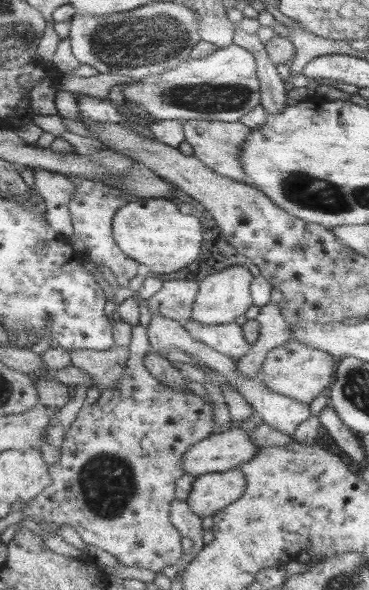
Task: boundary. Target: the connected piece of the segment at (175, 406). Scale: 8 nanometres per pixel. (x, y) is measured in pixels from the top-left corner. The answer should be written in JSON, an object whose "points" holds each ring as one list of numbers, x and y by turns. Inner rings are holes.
{"points":[[141,324,133,329,133,342,130,347,131,356,129,359,129,368,125,369,125,374,121,382,112,389,102,392,102,396,94,404,86,403,82,408,76,423,67,431,66,440,62,448,61,460,51,466,51,473,54,475,54,483,41,493,36,499,27,502,28,506,21,509,30,519,44,519,61,527,61,525,73,526,86,544,96,545,103,550,113,554,118,561,128,567,141,567,150,569,156,573,161,573,170,567,170,565,180,565,180,559,184,557,184,545,182,545,183,533,174,525,172,521,172,504,177,500,177,484,179,479,187,474,185,468,185,455,192,450,198,443,210,438,216,431,216,419,214,419,214,404,211,405,204,397,196,395,193,392,178,391,173,387,164,385,147,368,147,356,153,351,153,343,150,339,149,328]]}

